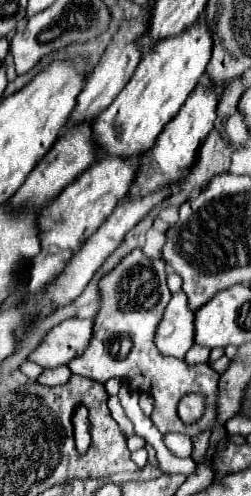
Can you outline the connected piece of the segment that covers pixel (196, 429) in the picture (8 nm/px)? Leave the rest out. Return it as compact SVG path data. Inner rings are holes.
M140 249L128 253L106 277L100 281L102 309L96 315L94 339L84 355L70 361L70 371L88 379L106 383L112 377L124 379L132 389L150 393L154 397L152 421L162 435L182 433L190 439L198 433L212 431L218 419L218 395L220 395L220 373L208 363L188 365L184 359L170 359L154 347L154 325L158 327L164 309L172 297L166 285L164 259L148 259ZM188 393L206 395L206 413L202 423L184 425L176 413L180 397Z

